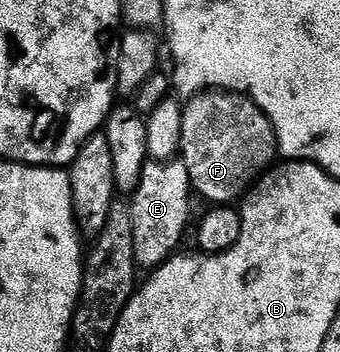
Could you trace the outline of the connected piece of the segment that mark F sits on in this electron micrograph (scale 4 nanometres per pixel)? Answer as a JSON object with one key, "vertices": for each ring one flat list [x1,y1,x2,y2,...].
{"vertices":[[219,89,201,91,200,94,191,96,183,104,183,109,180,155,186,169,190,169,193,192,209,199,207,202,212,205,232,205,243,200,256,180,278,159,274,125,269,121,268,115,248,96,239,95,237,91]]}

